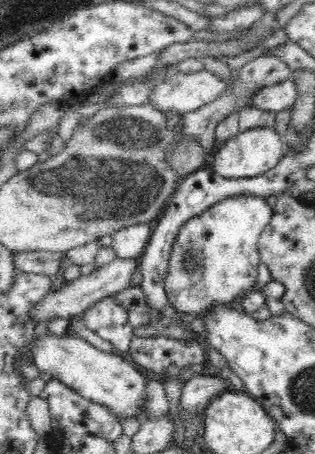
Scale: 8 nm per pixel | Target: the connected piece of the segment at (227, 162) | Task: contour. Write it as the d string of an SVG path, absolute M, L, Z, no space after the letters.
M255 128L241 132L216 148L209 167L226 179L256 177L272 169L285 154L280 134L273 128Z

